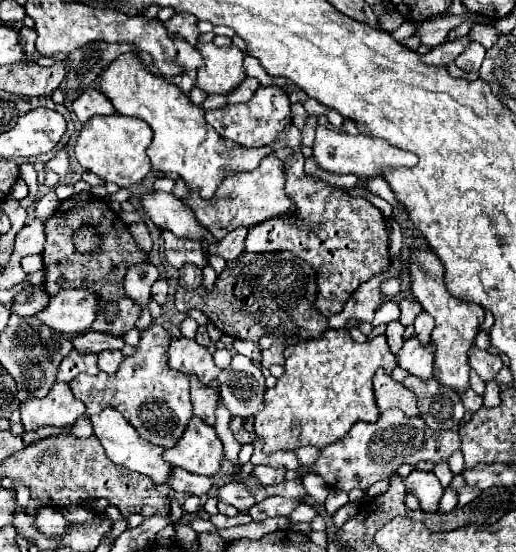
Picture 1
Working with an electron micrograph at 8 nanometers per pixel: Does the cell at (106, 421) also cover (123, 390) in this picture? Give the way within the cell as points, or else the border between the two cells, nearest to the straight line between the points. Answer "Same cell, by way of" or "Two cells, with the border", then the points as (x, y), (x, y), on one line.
Two cells, with the border (90, 419), (91, 416), (99, 415), (105, 408), (113, 407), (124, 416), (124, 419), (131, 423), (131, 426), (137, 430), (141, 438), (164, 449)

